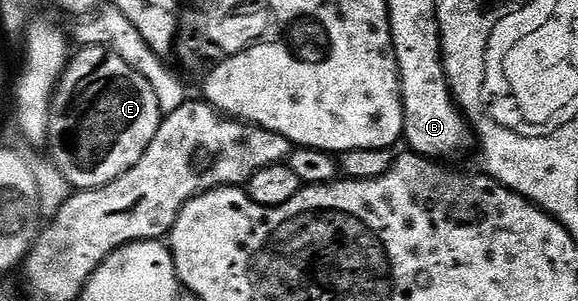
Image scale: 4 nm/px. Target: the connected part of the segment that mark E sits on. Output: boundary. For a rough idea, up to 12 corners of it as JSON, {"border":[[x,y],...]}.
{"border":[[79,46],[50,97],[71,188],[128,173],[163,118],[111,47]]}

